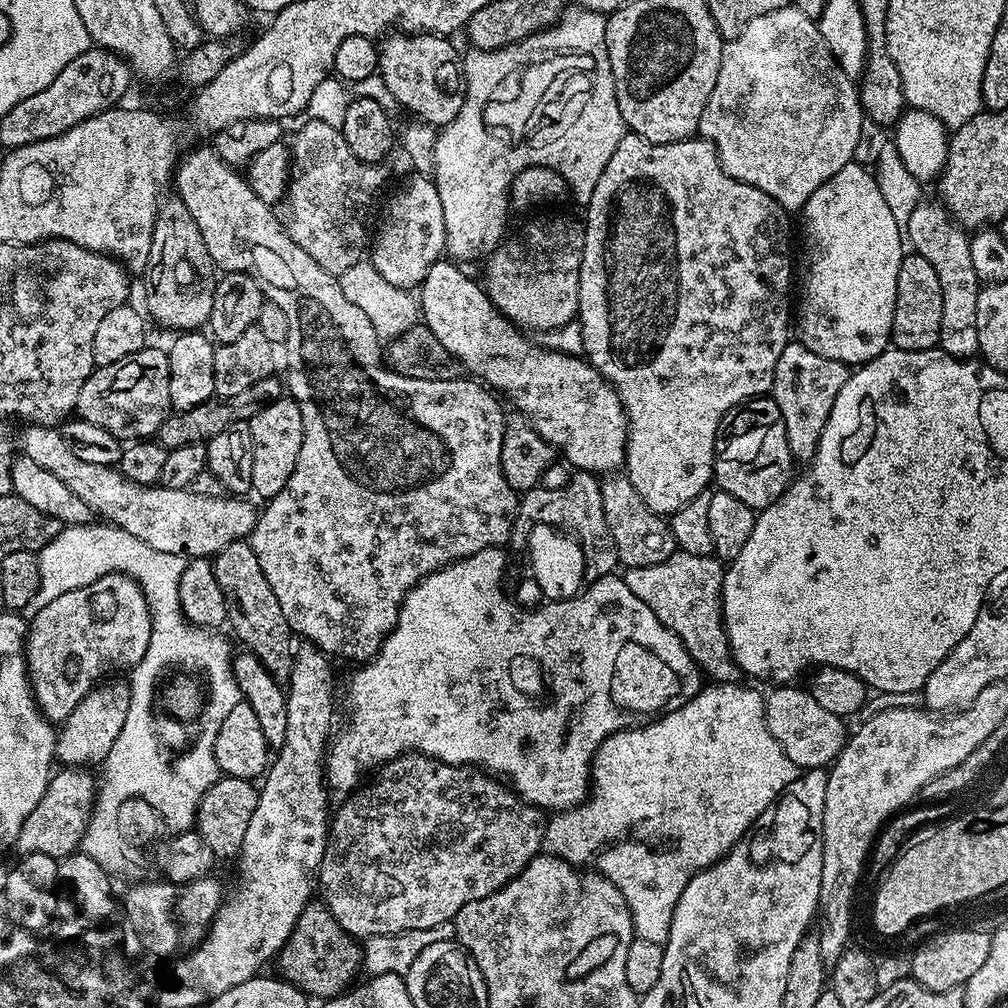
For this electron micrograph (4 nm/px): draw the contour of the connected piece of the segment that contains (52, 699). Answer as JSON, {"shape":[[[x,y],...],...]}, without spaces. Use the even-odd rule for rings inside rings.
{"shape":[[[107,572],[105,576],[99,576],[94,582],[90,582],[90,586],[82,586],[70,590],[66,594],[58,594],[58,598],[54,598],[54,602],[46,602],[39,605],[35,609],[36,617],[30,620],[26,628],[26,639],[24,642],[24,657],[28,663],[28,681],[32,683],[32,693],[36,695],[36,704],[40,707],[46,719],[53,722],[64,721],[74,710],[74,706],[78,706],[78,702],[82,702],[82,698],[86,698],[86,694],[97,684],[101,683],[109,674],[116,674],[119,668],[131,670],[136,667],[138,662],[142,662],[142,654],[146,654],[146,646],[150,646],[150,630],[152,629],[152,615],[148,609],[146,598],[142,594],[140,584],[134,582],[128,576],[123,576],[120,572]]]}

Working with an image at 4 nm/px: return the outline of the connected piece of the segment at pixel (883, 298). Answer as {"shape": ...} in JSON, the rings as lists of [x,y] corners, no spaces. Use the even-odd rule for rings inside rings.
{"shape":[[[853,162],[842,166],[834,178],[822,182],[822,186],[810,194],[802,209],[803,216],[804,285],[798,288],[795,335],[797,332],[800,335],[797,336],[799,343],[814,350],[814,354],[822,354],[822,358],[837,360],[849,366],[867,364],[875,356],[881,356],[892,339],[898,270],[906,255],[906,244],[894,220],[893,211],[886,206],[875,175],[865,165]]]}

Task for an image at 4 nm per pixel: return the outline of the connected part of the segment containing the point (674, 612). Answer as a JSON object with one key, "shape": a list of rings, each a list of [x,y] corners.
{"shape":[[[677,550],[666,562],[658,562],[658,566],[638,566],[624,568],[622,578],[626,586],[686,646],[686,650],[696,659],[705,673],[712,675],[713,681],[722,684],[735,684],[741,679],[740,667],[728,650],[728,642],[724,634],[720,595],[724,585],[725,565],[715,555],[699,556],[686,554]]]}

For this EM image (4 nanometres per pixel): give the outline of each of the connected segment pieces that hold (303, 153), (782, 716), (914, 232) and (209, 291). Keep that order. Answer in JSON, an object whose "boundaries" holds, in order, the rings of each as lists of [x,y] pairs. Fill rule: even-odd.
{"boundaries":[[[[310,120],[303,126],[305,128],[297,134],[296,141],[290,144],[290,179],[282,201],[282,223],[290,238],[294,238],[294,242],[298,242],[298,246],[302,246],[322,270],[339,274],[365,259],[370,244],[368,215],[388,172],[380,164],[367,164],[354,158],[354,150],[346,146],[344,133],[337,125]]],[[[776,686],[771,689],[772,693],[767,693],[764,702],[764,717],[770,734],[774,734],[778,746],[782,746],[782,750],[797,769],[807,770],[831,765],[837,754],[844,749],[844,743],[848,741],[850,735],[849,729],[844,729],[845,721],[841,717],[830,714],[830,710],[825,710],[823,706],[818,706],[818,702],[814,702],[814,698],[803,687],[792,687],[796,686]]],[[[928,200],[921,202],[907,224],[906,236],[913,244],[913,251],[924,258],[938,274],[942,286],[942,330],[939,351],[946,356],[972,358],[980,351],[978,342],[978,294],[982,282],[974,274],[970,255],[970,238],[967,231],[957,224],[944,205]]],[[[165,195],[156,211],[150,262],[142,274],[143,307],[147,315],[151,319],[153,316],[162,327],[173,328],[176,334],[203,329],[210,318],[210,306],[214,306],[217,279],[217,269],[206,250],[206,242],[202,242],[202,234],[190,210],[186,210],[179,196]]]]}

